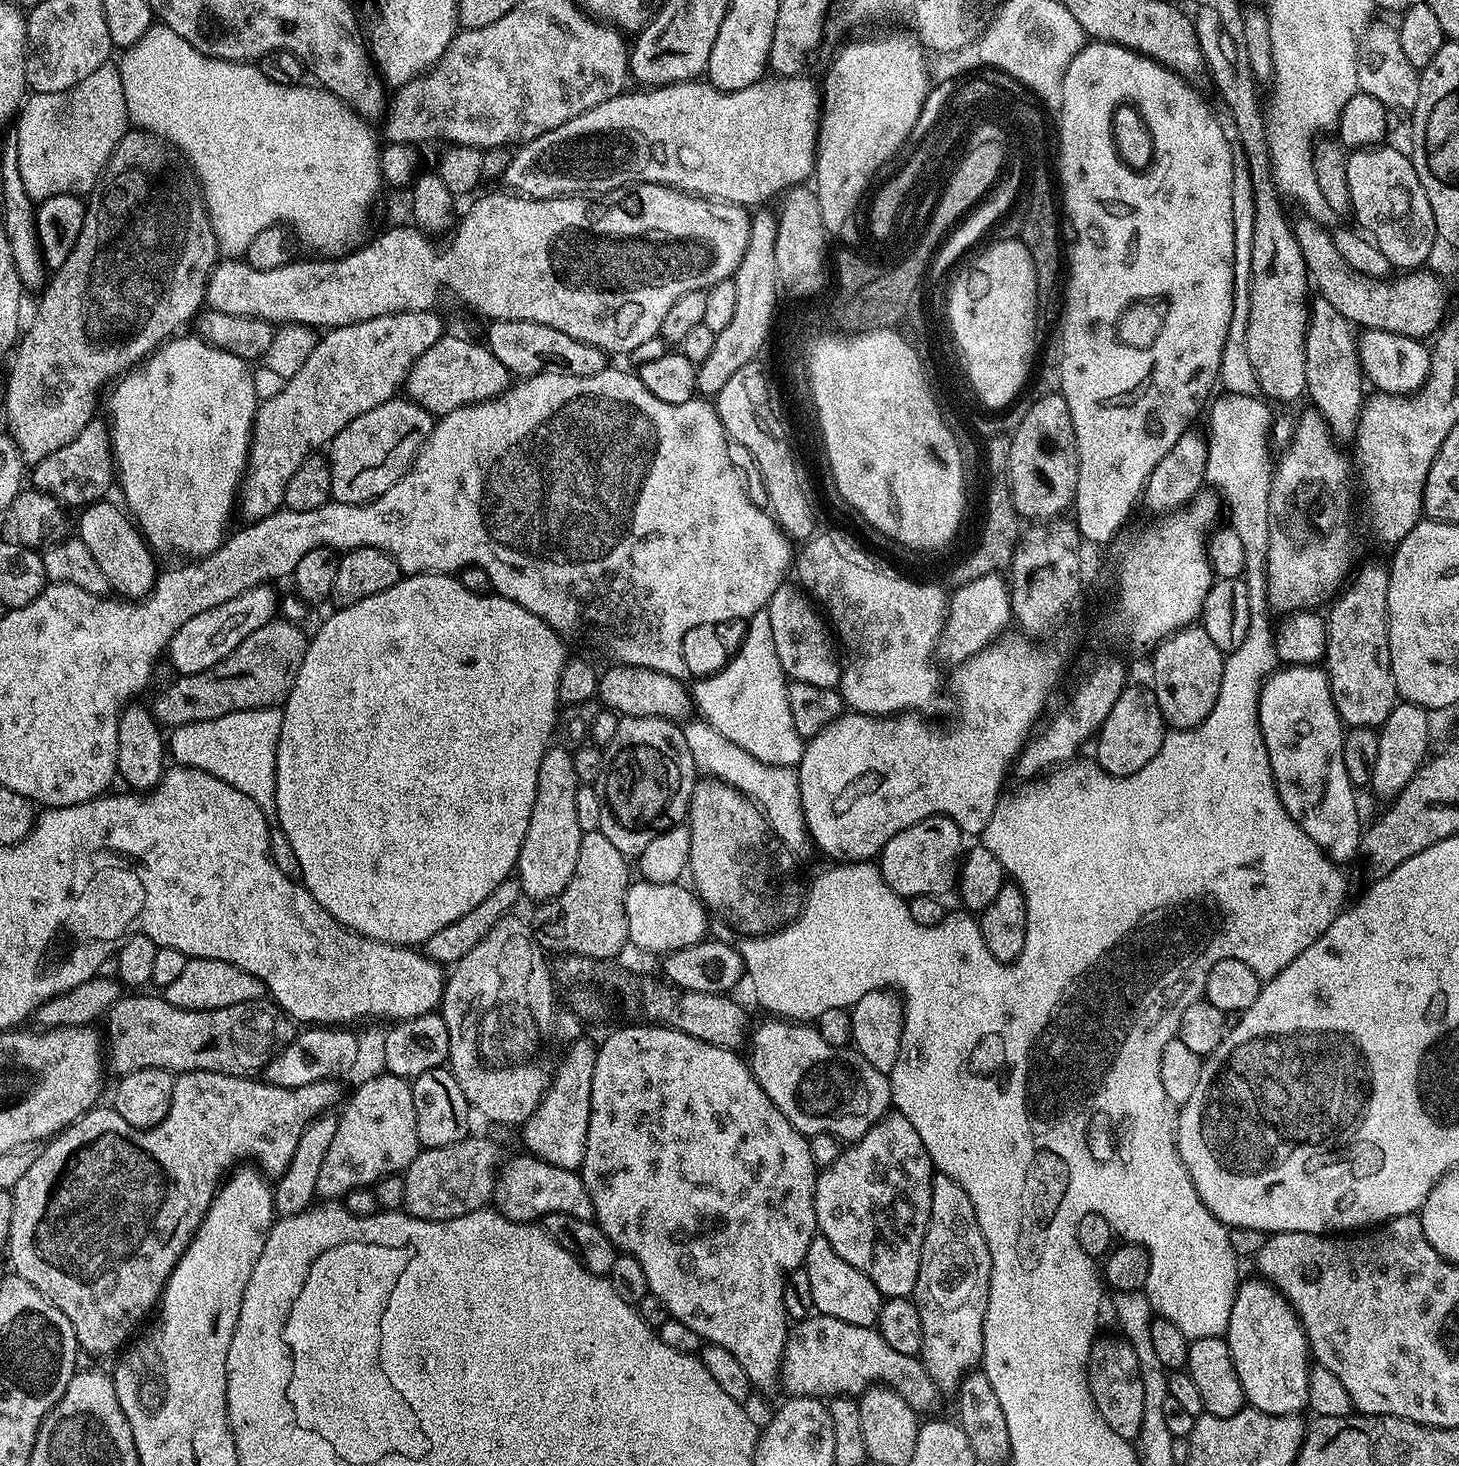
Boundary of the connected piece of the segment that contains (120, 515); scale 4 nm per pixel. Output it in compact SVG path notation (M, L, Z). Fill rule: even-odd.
M101 498L81 511L84 513L80 516L78 538L84 543L86 550L94 554L94 562L98 562L102 574L106 574L109 589L117 597L135 602L156 587L157 557L138 531L137 525L126 515L125 509L115 508L110 501L111 499Z

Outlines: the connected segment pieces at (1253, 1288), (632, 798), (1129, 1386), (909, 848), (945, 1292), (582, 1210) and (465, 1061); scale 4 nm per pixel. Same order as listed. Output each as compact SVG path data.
M1263 1278L1248 1280L1236 1289L1226 1339L1242 1382L1244 1399L1268 1415L1300 1414L1308 1408L1310 1349L1296 1312L1273 1284Z
M625 716L618 722L614 739L603 749L602 774L594 785L602 810L598 831L610 838L610 843L618 846L626 858L639 857L652 839L681 823L688 815L688 803L698 783L698 771L683 732L679 723L663 720L660 716Z
M1127 1339L1100 1340L1093 1343L1088 1359L1088 1385L1098 1414L1124 1440L1135 1441L1142 1430L1144 1391L1142 1374L1138 1366L1138 1354L1129 1346Z
M931 816L906 830L894 834L878 857L882 878L900 896L943 897L943 892L953 891L962 863L962 833L949 816Z
M933 1175L930 1218L922 1242L918 1282L914 1286L911 1299L916 1301L918 1318L922 1318L920 1356L924 1361L924 1368L941 1393L951 1393L959 1388L960 1379L984 1359L984 1319L988 1305L991 1265L990 1250L986 1246L986 1238L982 1238L982 1230L974 1214L974 1202L970 1202L970 1194L966 1194L966 1190L962 1190L962 1186L954 1182L954 1178Z
M531 1154L523 1155L514 1157L509 1164L507 1161L499 1169L494 1193L495 1211L519 1224L531 1224L546 1214L574 1214L574 1218L593 1219L590 1194L586 1194L579 1171L547 1164Z
M509 914L497 922L494 930L466 958L451 965L444 982L442 1015L450 1040L447 1067L468 1100L469 1109L473 1113L481 1112L492 1124L523 1126L540 1105L540 1098L552 1080L554 1028L549 1017L558 1005L552 989L552 970L544 956L545 949L533 938L531 927L525 921L523 924L516 914Z

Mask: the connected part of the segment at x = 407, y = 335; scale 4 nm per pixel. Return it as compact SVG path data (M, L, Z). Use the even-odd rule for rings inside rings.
M432 310L426 312L391 312L385 316L370 318L361 324L351 324L350 326L325 331L324 336L321 335L317 339L314 350L310 350L310 358L306 358L306 362L302 362L302 370L298 370L298 374L294 374L289 380L284 381L282 394L274 394L274 398L263 401L256 409L256 421L252 423L252 445L248 451L248 470L244 474L244 482L240 485L238 493L238 512L239 515L245 516L243 518L245 521L260 520L272 512L281 511L284 495L286 494L286 482L290 482L294 470L298 470L298 466L302 466L304 459L313 455L317 450L323 449L345 426L350 422L354 422L354 418L374 410L374 406L382 406L382 402L393 399L401 391L404 381L408 379L408 372L414 366L414 362L418 358L422 358L422 354L426 354L426 350L430 350L430 346L434 346L434 342L438 342L441 336L445 335L446 328L435 316L436 314Z

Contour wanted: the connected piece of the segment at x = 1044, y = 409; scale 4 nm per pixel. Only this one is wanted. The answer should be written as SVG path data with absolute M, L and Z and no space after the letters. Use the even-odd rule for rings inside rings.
M1059 392L1049 396L1036 396L1028 413L1020 420L1016 433L1010 436L1010 458L1008 459L1008 487L1012 490L1012 501L1016 513L1028 522L1047 522L1063 517L1073 507L1078 486L1078 450L1074 438L1074 422L1070 422L1070 406Z

